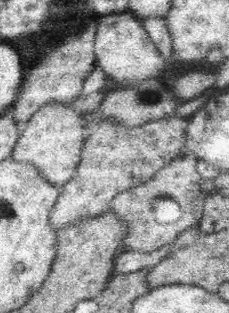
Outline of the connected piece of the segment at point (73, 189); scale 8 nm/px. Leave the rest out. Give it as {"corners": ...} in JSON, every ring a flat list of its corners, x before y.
{"corners":[[174,114,139,127,125,127,112,119,101,121,98,129,85,140,73,177,61,187,49,216,50,226,58,231,77,225,83,219,93,219,109,211,111,200,116,195,151,179,186,145,188,119,189,116,181,118]]}

